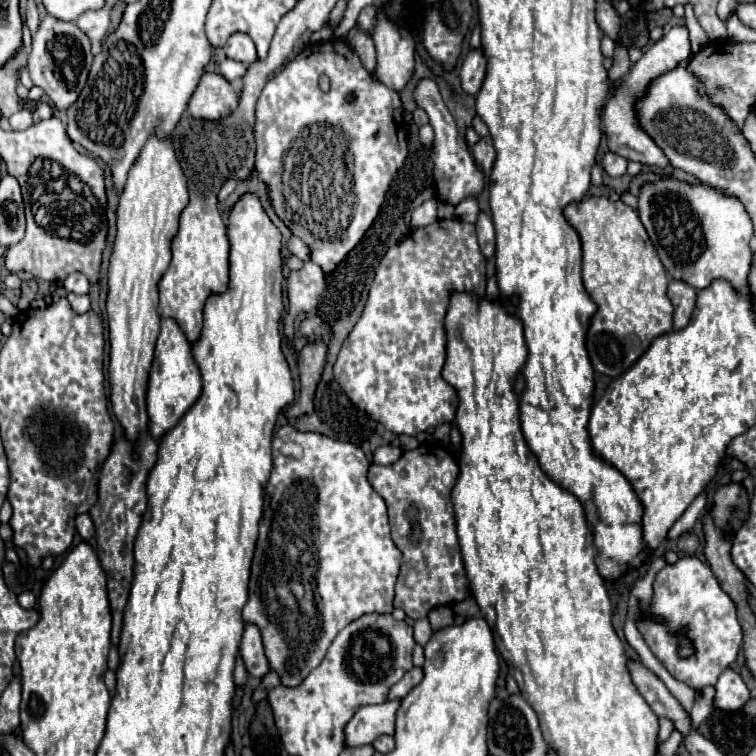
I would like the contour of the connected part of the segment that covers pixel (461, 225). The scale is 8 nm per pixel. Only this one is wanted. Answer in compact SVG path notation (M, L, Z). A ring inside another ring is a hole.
M449 218L449 220L439 220L435 224L429 224L429 226L423 226L423 228L417 228L413 230L405 240L401 240L399 244L395 244L393 248L389 248L389 252L385 254L385 260L381 260L377 272L375 272L375 280L373 280L373 288L369 292L369 300L365 304L365 312L361 316L361 320L355 324L353 332L347 336L339 356L337 356L337 362L335 362L335 380L341 384L341 388L347 392L349 400L365 410L373 420L381 422L387 430L395 432L395 434L419 434L431 426L439 426L439 424L445 424L445 422L453 422L455 418L455 410L457 410L457 392L453 386L449 386L443 376L441 376L441 368L443 368L443 362L445 362L445 332L443 332L443 318L445 318L445 310L447 310L447 304L449 304L449 290L473 290L477 294L485 294L485 256L479 248L479 242L477 242L477 234L475 234L475 224L469 224L469 222L463 222L463 220L457 220L457 218Z

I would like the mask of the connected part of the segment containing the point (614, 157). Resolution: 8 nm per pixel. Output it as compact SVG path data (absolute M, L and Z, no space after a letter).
M607 152L603 156L603 170L609 174L609 176L623 176L627 172L627 160L621 158L619 154L615 152Z

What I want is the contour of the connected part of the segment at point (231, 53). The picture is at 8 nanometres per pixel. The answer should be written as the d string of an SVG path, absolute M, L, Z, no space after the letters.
M237 32L237 34L229 36L229 40L225 42L223 50L225 50L227 58L239 60L239 62L243 62L245 66L251 64L253 60L257 60L257 50L255 50L255 44L253 44L253 40L251 40L249 34Z

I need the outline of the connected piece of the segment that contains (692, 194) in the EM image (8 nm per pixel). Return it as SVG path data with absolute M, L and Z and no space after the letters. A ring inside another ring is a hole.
M675 178L659 180L643 186L639 194L639 216L643 226L647 228L651 242L659 252L665 270L675 280L683 280L695 290L707 288L707 284L711 284L717 278L727 280L735 290L743 290L748 285L749 270L753 260L753 252L749 246L749 240L753 236L753 226L743 204L739 200L733 200L733 196L725 196L709 186L691 186Z

